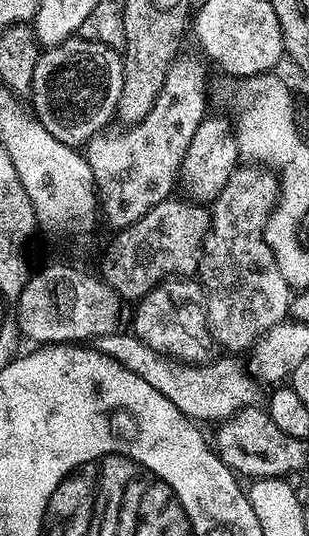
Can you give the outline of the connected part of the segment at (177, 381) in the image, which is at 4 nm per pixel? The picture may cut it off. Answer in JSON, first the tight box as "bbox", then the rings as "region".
{"bbox":[93,332,259,424],"region":[[[133,332],[122,333],[105,334],[93,339],[93,349],[124,364],[124,368],[128,368],[128,372],[136,372],[136,376],[140,376],[140,380],[152,384],[152,388],[156,388],[156,392],[160,392],[160,396],[168,396],[168,400],[172,400],[172,404],[176,404],[176,408],[180,408],[180,412],[195,423],[203,424],[202,422],[214,421],[217,423],[219,420],[232,417],[245,406],[253,406],[259,401],[259,383],[251,377],[243,363],[241,366],[237,362],[239,360],[237,357],[215,357],[208,362],[191,364],[148,348],[148,344],[140,341]]]}

